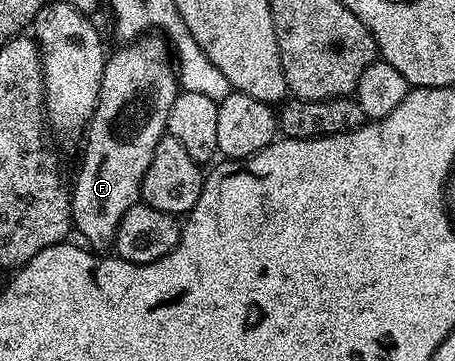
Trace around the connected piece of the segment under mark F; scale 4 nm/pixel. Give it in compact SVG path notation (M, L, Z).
M146 33L120 48L106 57L99 100L84 139L81 171L71 182L73 226L93 248L112 247L119 220L127 208L141 202L141 181L147 164L151 164L155 144L166 137L167 112L171 112L179 93L171 46L160 33Z

